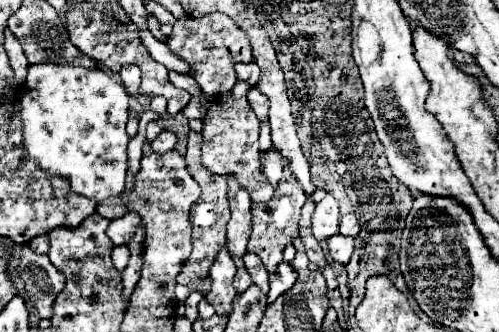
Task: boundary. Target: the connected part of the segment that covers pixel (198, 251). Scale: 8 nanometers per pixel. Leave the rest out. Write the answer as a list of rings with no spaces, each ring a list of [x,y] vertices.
[[[191,131],[189,133],[189,143],[187,143],[187,155],[185,155],[185,161],[187,161],[187,171],[191,173],[191,177],[199,183],[201,187],[201,197],[199,197],[199,203],[193,205],[193,211],[191,211],[191,225],[193,225],[193,253],[187,261],[187,265],[183,265],[179,277],[177,277],[177,283],[181,285],[187,285],[191,279],[195,277],[205,277],[209,273],[209,267],[211,263],[215,261],[215,255],[219,253],[219,249],[225,247],[227,243],[227,237],[225,237],[225,225],[229,221],[229,203],[227,203],[227,183],[221,175],[215,175],[211,171],[207,171],[207,167],[201,163],[201,133],[195,133]]]

